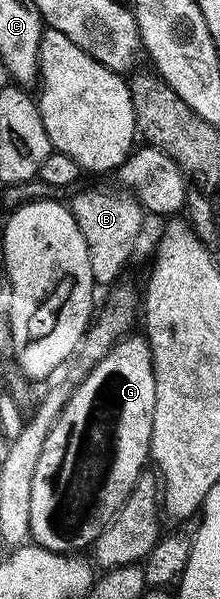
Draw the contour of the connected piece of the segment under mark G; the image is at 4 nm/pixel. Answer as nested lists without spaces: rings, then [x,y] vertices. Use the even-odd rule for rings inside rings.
[[[130,334],[119,341],[85,375],[83,388],[93,392],[97,399],[93,404],[93,421],[83,425],[81,432],[59,437],[57,449],[46,447],[35,466],[35,478],[31,478],[29,534],[32,543],[62,554],[77,554],[92,546],[99,534],[103,534],[105,527],[115,519],[123,502],[127,502],[135,482],[146,471],[155,414],[155,374],[151,350],[144,335]]]

